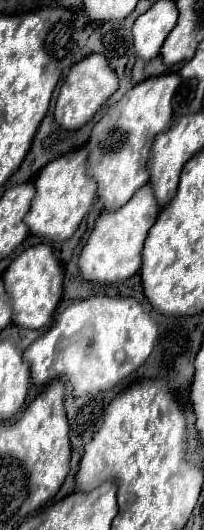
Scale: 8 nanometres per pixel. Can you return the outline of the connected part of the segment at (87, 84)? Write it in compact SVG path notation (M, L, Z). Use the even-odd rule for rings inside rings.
M98 53L88 55L86 59L78 61L70 69L70 73L66 75L66 79L60 87L60 93L56 99L56 109L54 109L56 123L66 131L76 131L76 129L84 127L94 117L94 113L116 93L116 89L118 89L118 77L116 77L114 69L110 69L108 61Z

